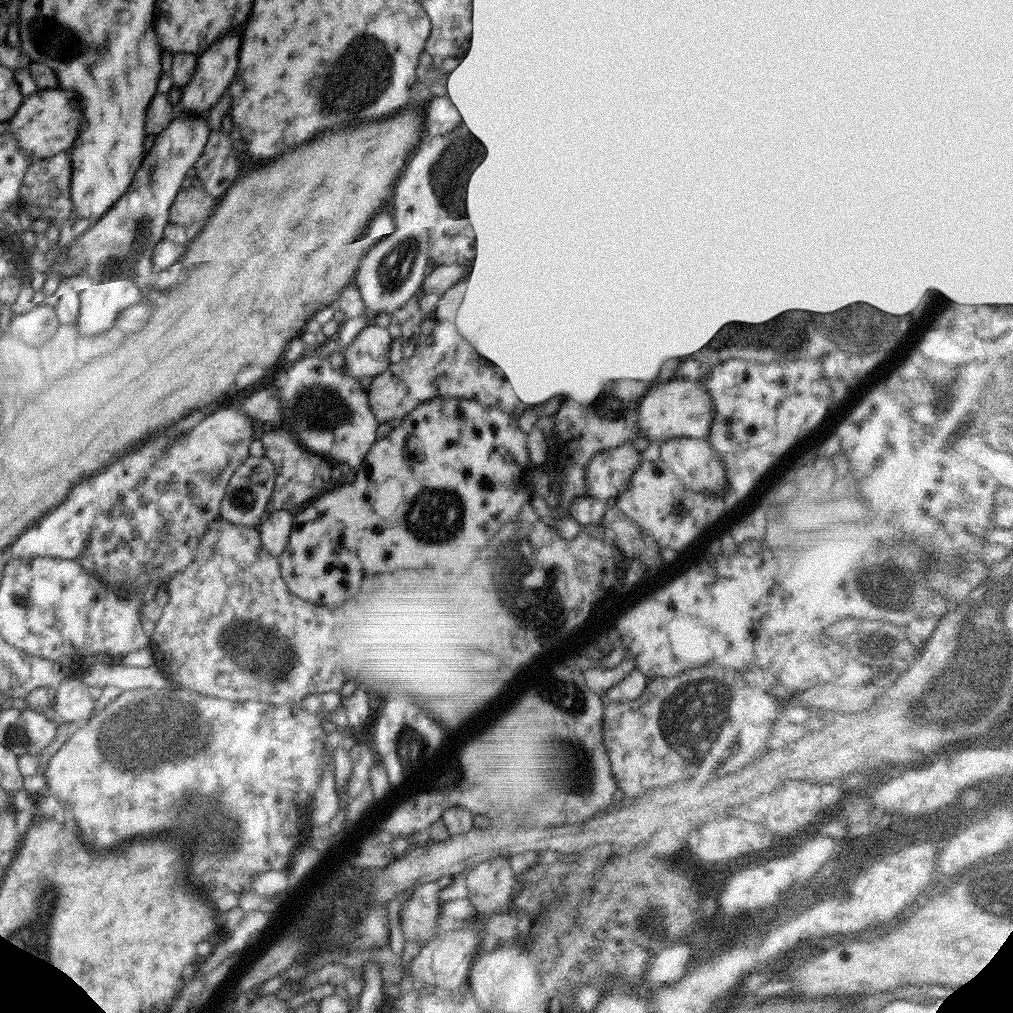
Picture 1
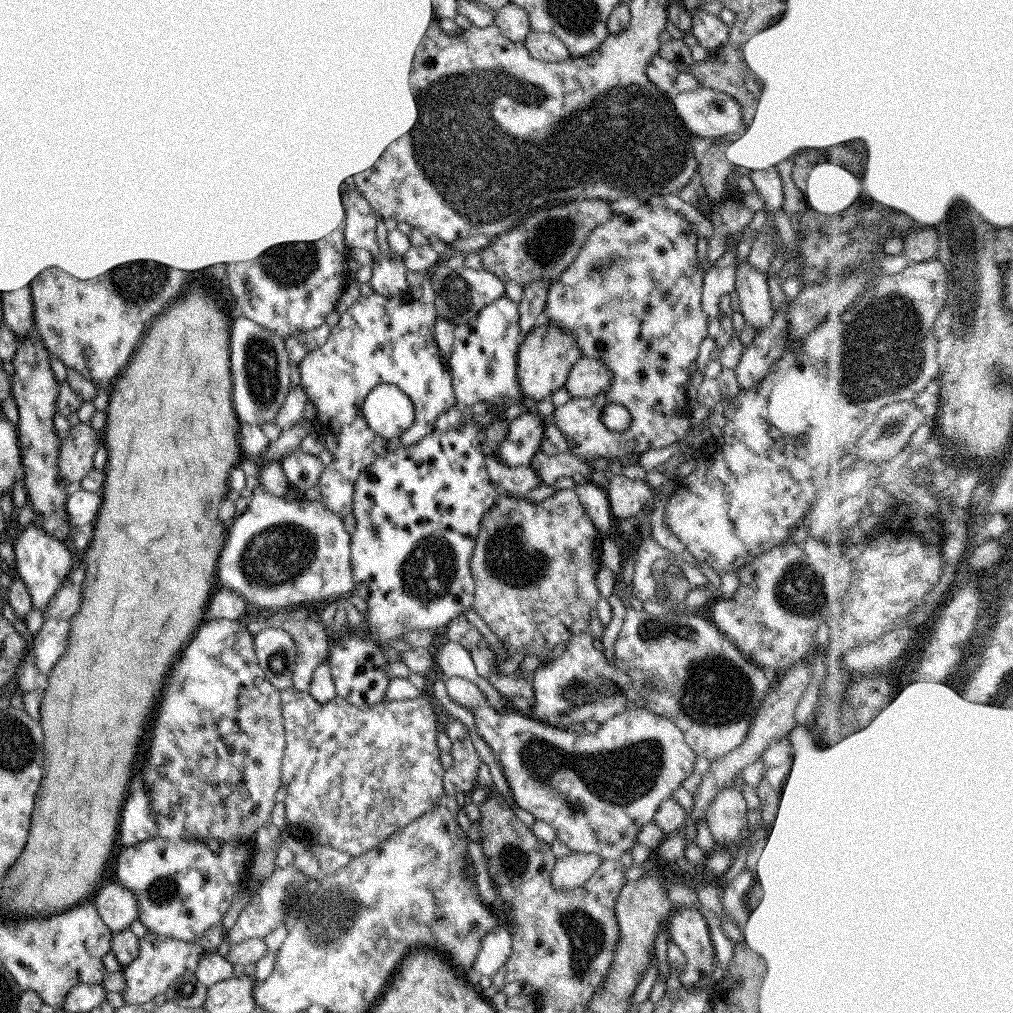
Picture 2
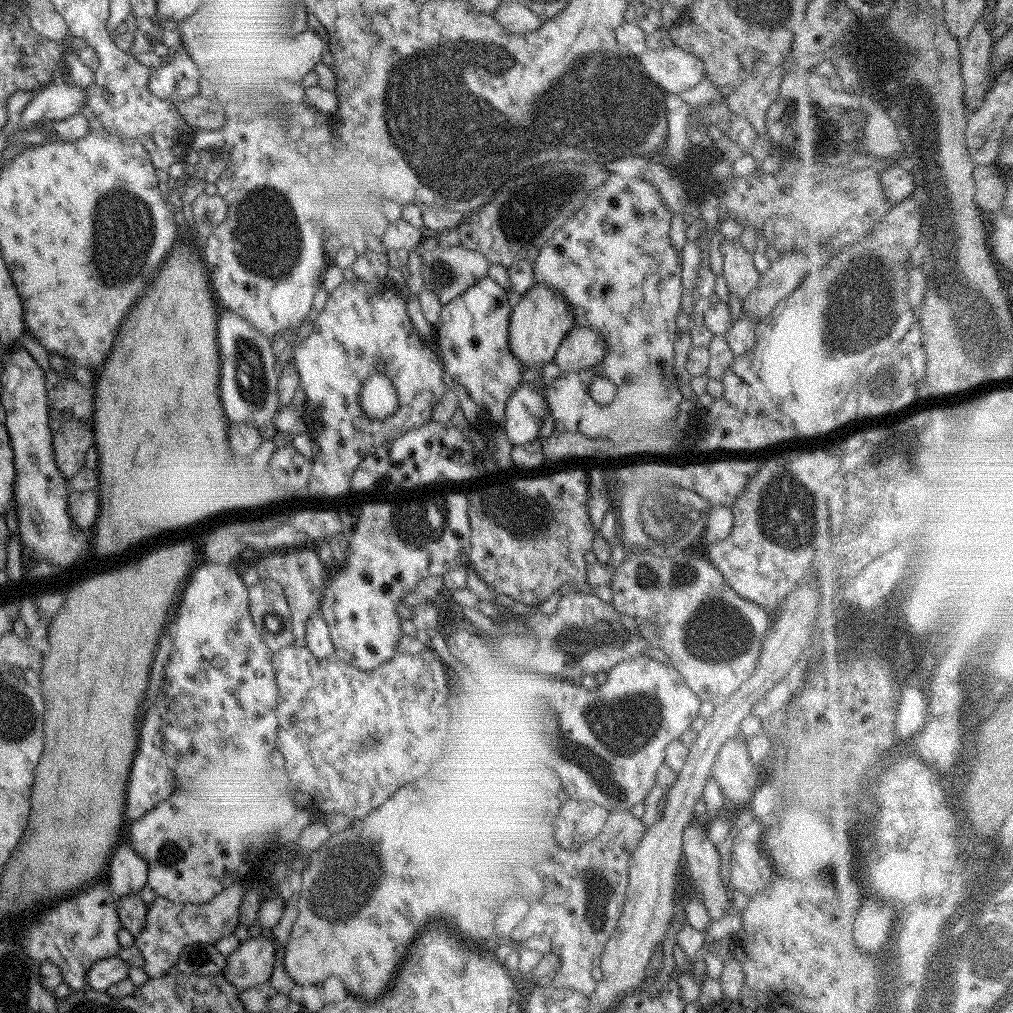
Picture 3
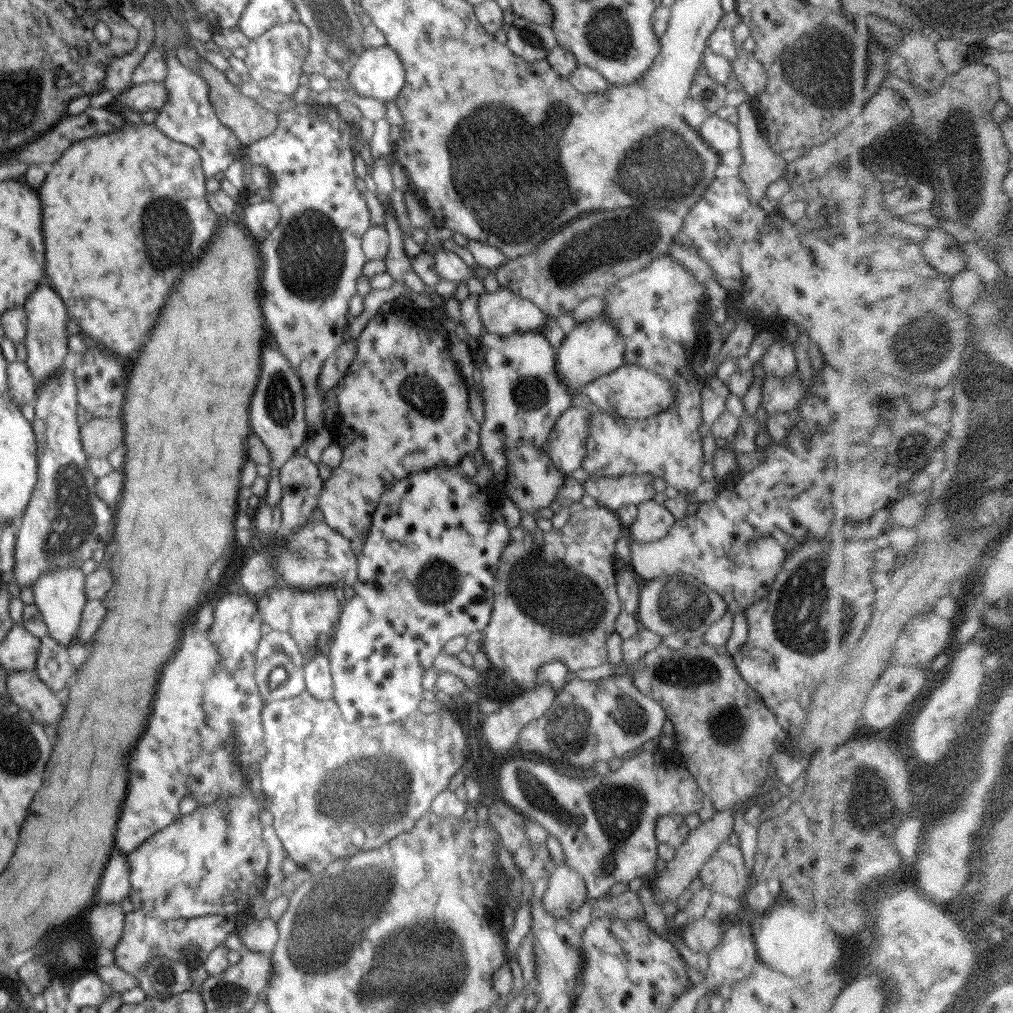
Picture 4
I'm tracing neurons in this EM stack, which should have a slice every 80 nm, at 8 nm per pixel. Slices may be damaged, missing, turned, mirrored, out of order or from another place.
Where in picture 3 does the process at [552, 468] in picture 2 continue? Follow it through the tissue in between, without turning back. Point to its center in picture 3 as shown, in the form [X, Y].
[584, 449]

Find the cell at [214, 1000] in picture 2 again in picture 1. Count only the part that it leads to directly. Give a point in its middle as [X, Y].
[25, 733]

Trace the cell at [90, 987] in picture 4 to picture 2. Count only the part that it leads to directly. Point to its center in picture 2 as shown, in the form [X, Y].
[83, 999]

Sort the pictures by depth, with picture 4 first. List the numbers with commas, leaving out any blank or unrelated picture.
4, 1, 3, 2

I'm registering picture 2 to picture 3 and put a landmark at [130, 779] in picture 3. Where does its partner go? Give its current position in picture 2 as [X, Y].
[128, 813]

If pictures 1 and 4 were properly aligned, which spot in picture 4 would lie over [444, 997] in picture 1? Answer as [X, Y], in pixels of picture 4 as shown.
[745, 984]

